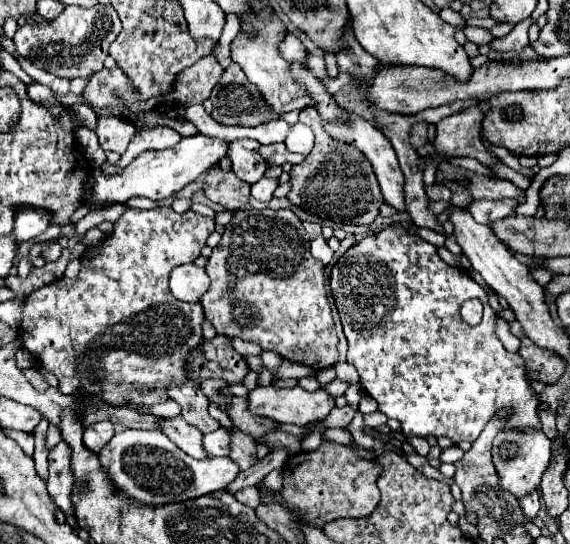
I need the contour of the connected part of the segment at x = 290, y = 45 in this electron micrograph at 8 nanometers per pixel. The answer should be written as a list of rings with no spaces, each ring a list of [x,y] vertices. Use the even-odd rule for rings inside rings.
[[[293,33],[287,35],[285,43],[279,45],[279,49],[281,49],[281,53],[283,53],[283,57],[285,57],[287,61],[295,61],[295,63],[299,63],[301,67],[307,67],[305,47],[303,47],[303,43],[301,43]]]

